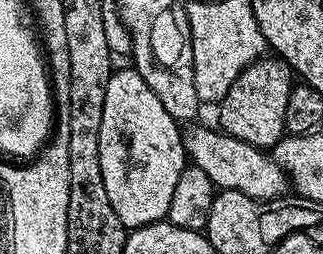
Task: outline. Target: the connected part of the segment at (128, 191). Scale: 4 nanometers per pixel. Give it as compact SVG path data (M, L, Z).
M151 148L151 152L103 152L100 160L101 176L109 202L121 218L123 227L128 230L143 228L162 221L168 215L173 190L177 187L182 168L179 160L185 164L189 157L186 153L179 156L180 148Z

